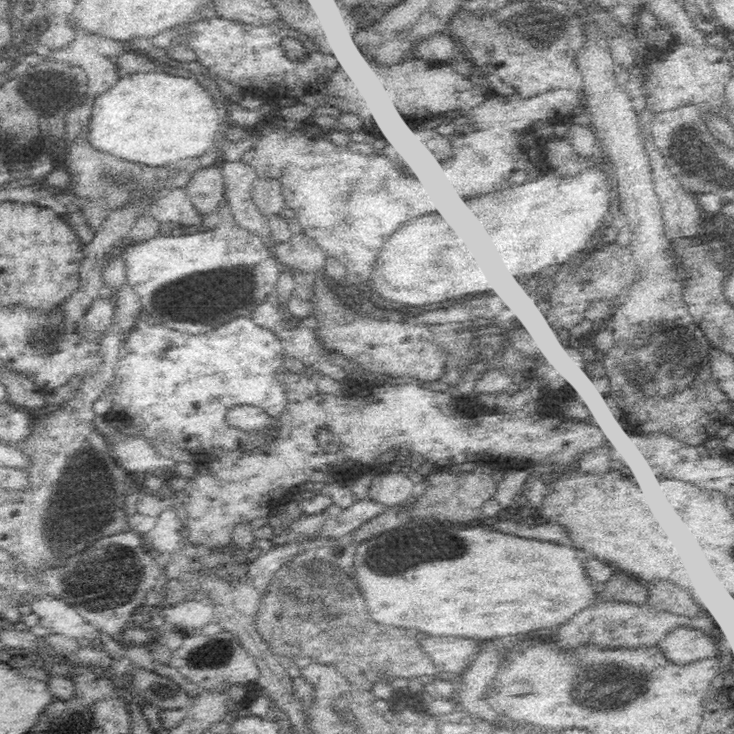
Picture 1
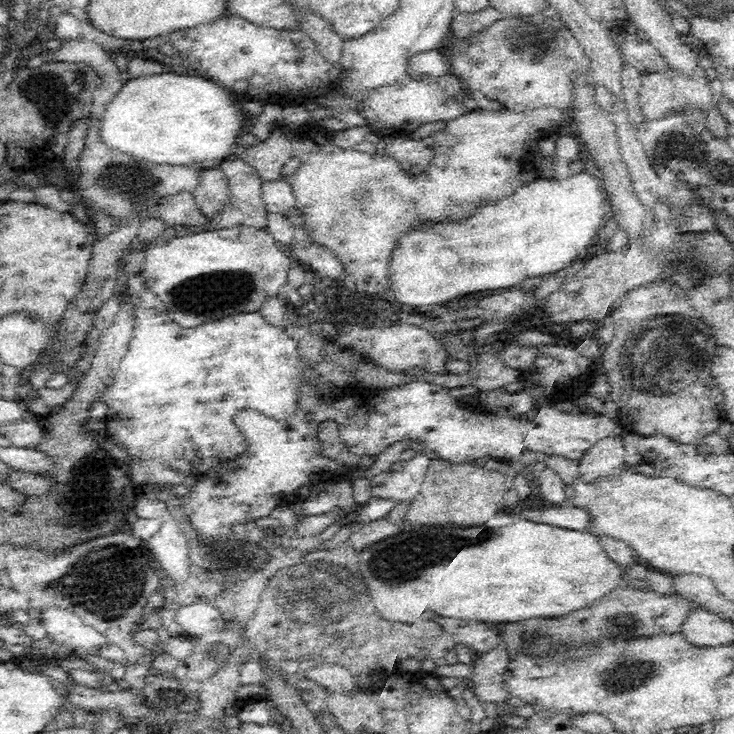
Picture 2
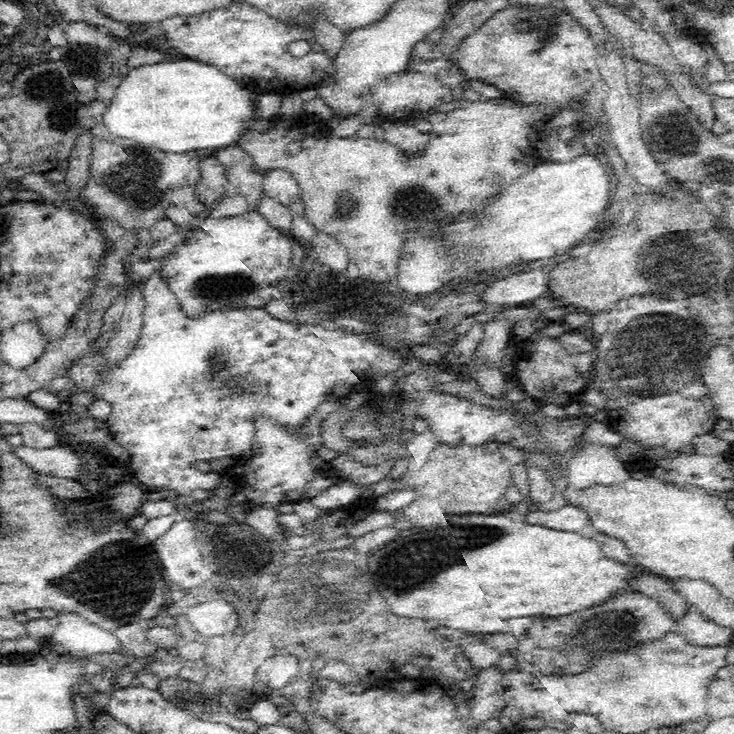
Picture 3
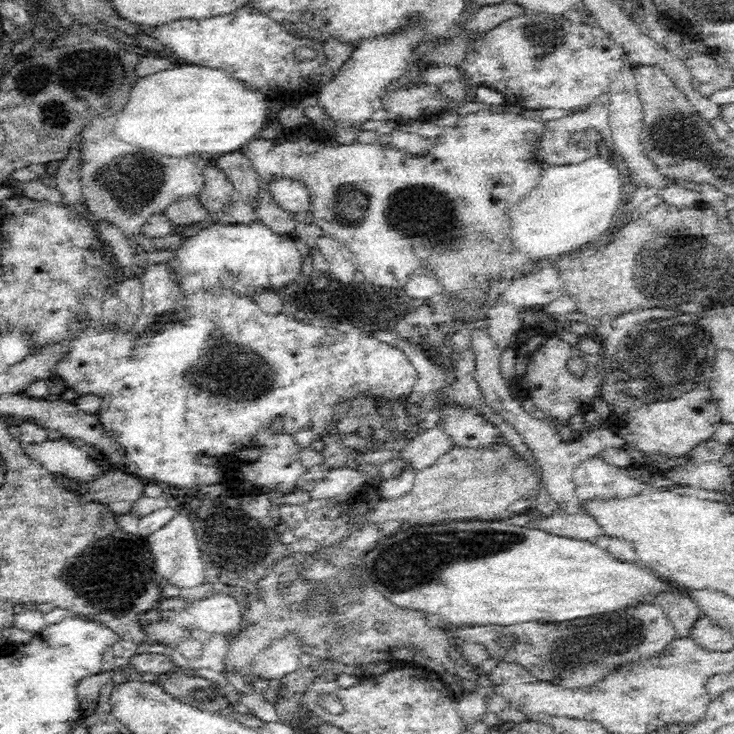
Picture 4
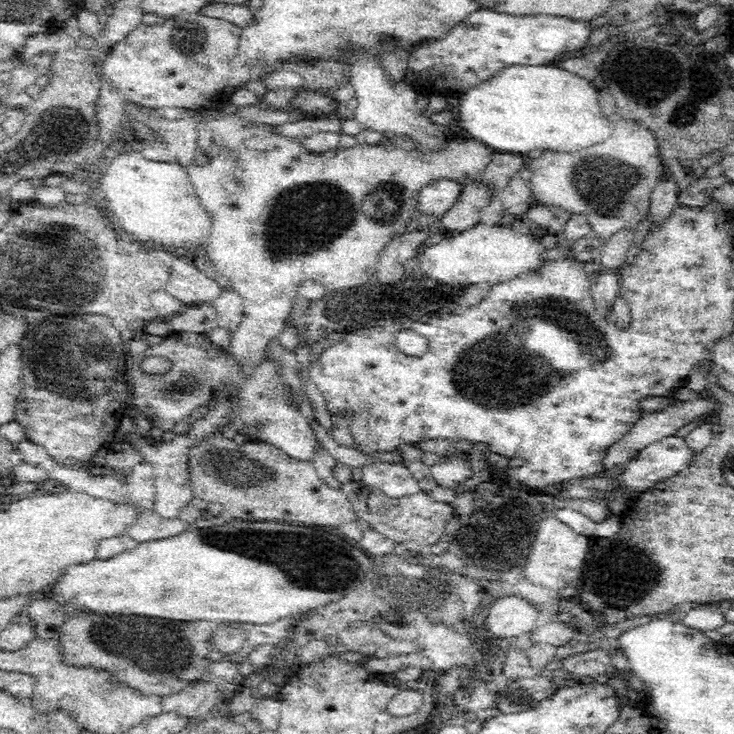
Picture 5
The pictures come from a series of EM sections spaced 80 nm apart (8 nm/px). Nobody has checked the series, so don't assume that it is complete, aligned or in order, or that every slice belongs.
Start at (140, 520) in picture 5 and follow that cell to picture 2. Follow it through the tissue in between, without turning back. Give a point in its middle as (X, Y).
(571, 518)

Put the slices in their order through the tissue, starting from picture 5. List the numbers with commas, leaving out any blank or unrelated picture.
5, 4, 3, 2, 1

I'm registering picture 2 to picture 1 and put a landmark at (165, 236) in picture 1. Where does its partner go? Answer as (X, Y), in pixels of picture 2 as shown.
(173, 235)

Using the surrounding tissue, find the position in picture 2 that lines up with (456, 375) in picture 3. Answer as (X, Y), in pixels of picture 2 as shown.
(457, 388)

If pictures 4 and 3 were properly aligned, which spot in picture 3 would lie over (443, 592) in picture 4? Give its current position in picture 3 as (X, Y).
(448, 598)

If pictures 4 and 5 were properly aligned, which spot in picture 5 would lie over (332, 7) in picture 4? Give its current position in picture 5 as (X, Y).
(401, 7)

